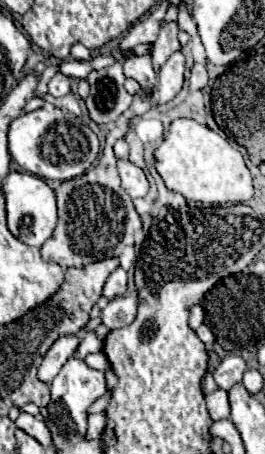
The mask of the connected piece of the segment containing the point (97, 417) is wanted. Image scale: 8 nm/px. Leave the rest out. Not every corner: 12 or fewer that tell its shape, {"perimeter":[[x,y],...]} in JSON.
{"perimeter":[[106,412],[88,416],[88,436],[96,438],[106,426]]}

